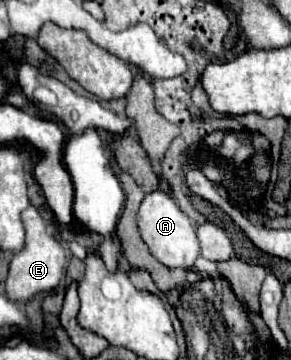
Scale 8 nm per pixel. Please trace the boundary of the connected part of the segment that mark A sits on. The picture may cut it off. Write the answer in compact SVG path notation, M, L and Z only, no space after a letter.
M164 191L146 193L146 197L140 205L140 211L138 211L138 229L140 229L144 243L152 251L152 255L166 267L192 269L196 257L200 255L198 237L196 237L196 231L188 219L188 215L182 213L180 207L176 205L174 197Z

